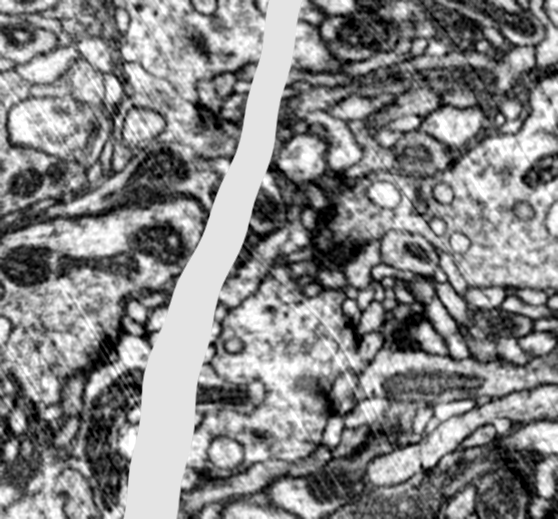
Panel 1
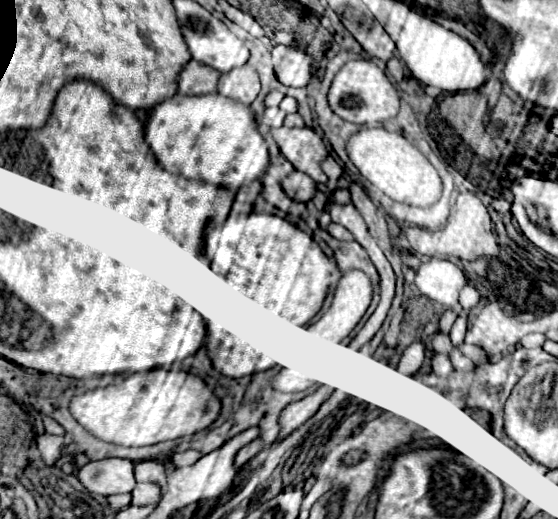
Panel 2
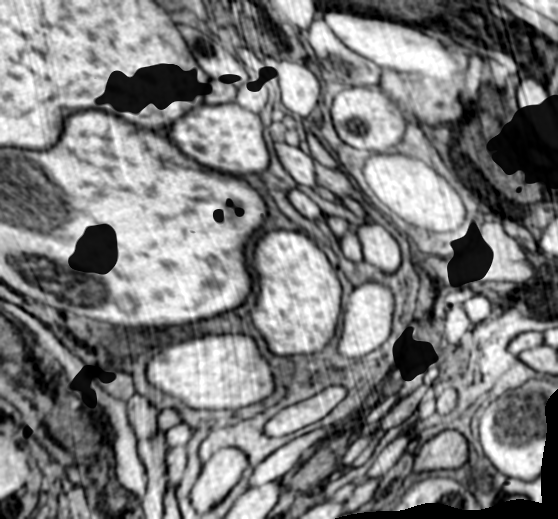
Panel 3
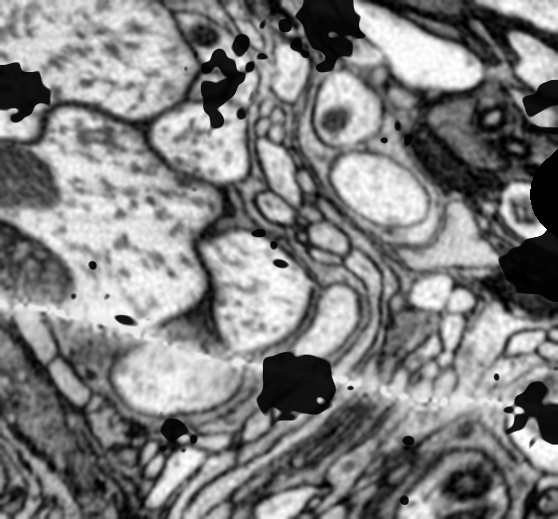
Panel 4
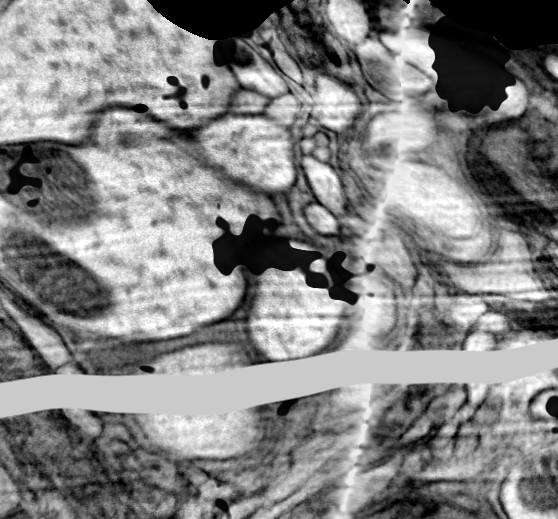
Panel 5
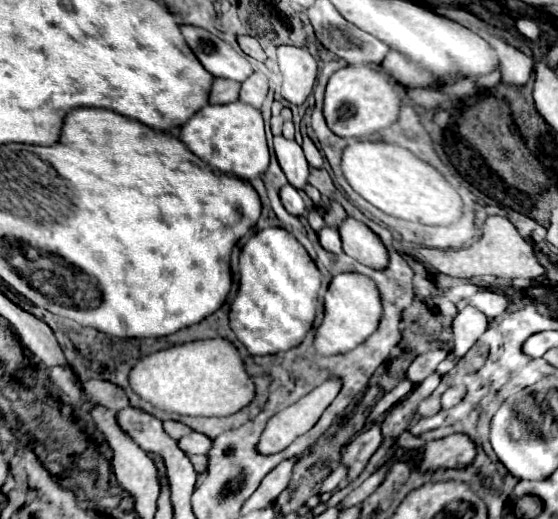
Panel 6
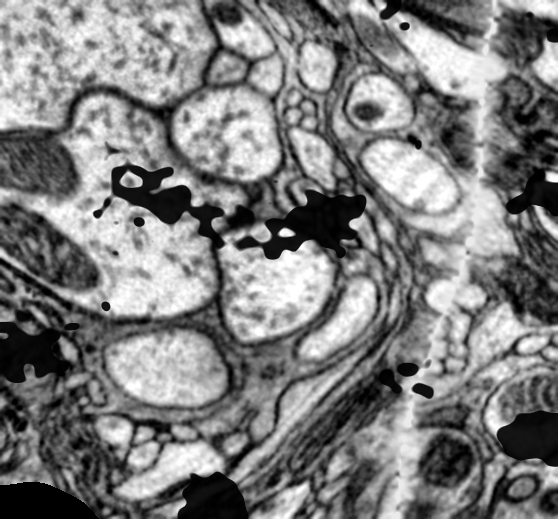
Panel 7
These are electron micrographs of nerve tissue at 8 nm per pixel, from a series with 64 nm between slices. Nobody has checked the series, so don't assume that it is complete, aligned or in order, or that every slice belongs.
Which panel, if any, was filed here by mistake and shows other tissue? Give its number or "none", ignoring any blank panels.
1

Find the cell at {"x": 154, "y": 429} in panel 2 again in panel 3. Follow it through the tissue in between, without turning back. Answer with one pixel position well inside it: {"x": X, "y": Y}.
{"x": 221, "y": 371}

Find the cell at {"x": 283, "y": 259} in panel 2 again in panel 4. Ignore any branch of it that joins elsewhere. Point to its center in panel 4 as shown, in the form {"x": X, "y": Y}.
{"x": 261, "y": 289}

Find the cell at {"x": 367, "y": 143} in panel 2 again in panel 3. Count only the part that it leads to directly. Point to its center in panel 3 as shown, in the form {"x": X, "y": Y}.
{"x": 415, "y": 191}

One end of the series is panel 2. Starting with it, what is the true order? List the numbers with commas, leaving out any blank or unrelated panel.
2, 7, 4, 5, 6, 3

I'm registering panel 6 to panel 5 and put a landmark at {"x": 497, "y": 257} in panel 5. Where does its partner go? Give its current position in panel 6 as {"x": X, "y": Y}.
{"x": 477, "y": 240}

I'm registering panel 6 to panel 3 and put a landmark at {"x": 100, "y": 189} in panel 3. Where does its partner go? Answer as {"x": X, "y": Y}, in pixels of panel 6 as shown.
{"x": 117, "y": 185}

